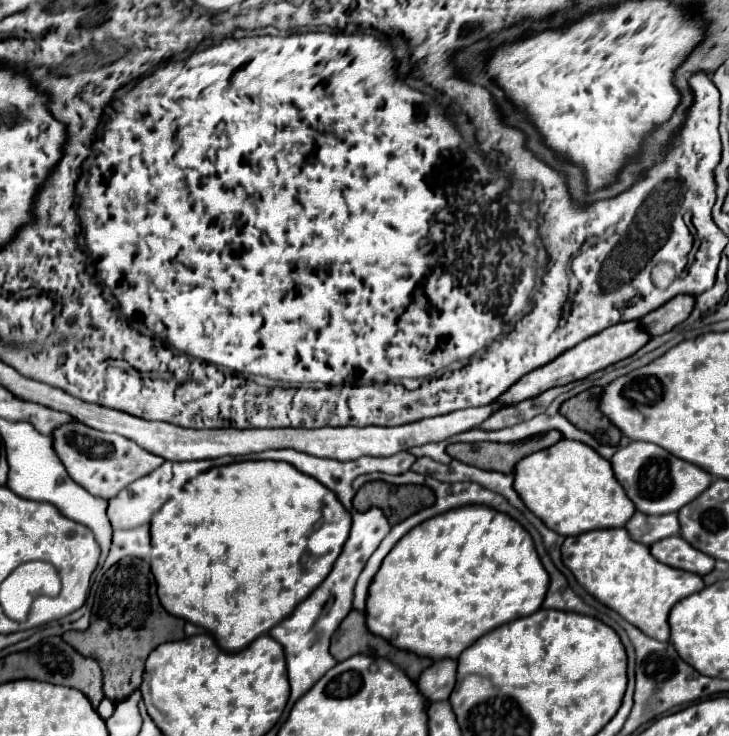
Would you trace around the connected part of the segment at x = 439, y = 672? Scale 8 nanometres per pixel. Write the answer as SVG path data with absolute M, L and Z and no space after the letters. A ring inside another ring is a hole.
M436 660L426 668L418 678L418 690L428 702L448 700L456 684L456 662L454 660Z

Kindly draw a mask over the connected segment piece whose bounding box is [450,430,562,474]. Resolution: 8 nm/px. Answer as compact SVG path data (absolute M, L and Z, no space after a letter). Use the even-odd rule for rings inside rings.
M550 430L538 438L512 442L512 444L496 444L496 442L478 442L478 444L454 444L450 446L450 454L456 460L482 468L482 470L496 470L502 474L510 474L524 456L544 450L556 444L562 438L560 432Z

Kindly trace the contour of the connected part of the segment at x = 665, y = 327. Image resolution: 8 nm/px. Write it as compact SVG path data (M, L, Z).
M680 294L676 298L672 298L670 302L666 302L664 306L660 306L658 310L646 314L640 324L650 330L650 336L660 336L670 332L676 324L684 322L690 312L694 310L694 302L696 298L690 294Z

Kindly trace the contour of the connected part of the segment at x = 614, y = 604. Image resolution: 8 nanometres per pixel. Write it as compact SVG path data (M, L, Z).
M606 528L568 536L562 544L562 562L570 568L578 584L598 602L618 612L626 622L638 626L646 636L658 638L660 642L668 642L670 638L668 614L672 606L704 588L698 574L670 568L654 560L650 548L634 542L626 528Z

